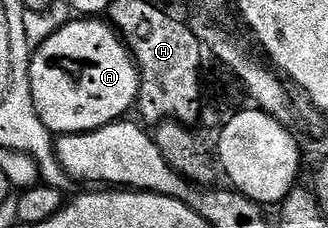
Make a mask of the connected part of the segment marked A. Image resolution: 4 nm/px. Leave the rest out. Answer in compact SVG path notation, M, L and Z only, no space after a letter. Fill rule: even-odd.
M81 16L76 20L66 22L47 41L40 43L32 51L29 63L29 91L33 97L33 107L39 120L43 120L45 127L55 136L82 134L124 119L128 115L125 113L136 107L140 92L140 72L117 30L108 21L93 16Z

